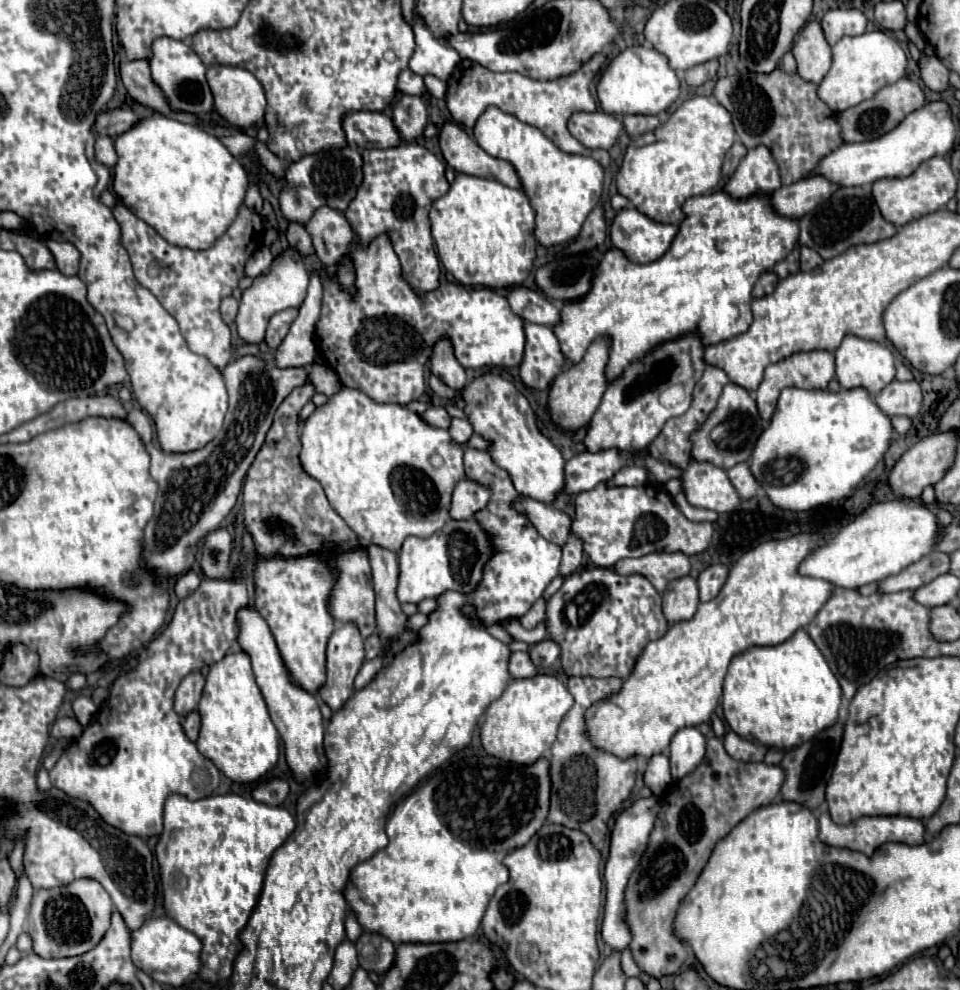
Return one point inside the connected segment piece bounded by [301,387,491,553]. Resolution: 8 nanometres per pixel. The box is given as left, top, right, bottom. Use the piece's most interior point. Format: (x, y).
(375, 462)

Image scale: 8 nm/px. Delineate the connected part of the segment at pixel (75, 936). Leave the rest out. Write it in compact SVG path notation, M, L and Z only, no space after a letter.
M79 879L67 887L57 889L39 889L33 893L33 903L27 919L27 931L33 937L33 951L45 959L83 955L103 939L103 933L107 933L111 925L113 911L115 905L109 893L91 879Z

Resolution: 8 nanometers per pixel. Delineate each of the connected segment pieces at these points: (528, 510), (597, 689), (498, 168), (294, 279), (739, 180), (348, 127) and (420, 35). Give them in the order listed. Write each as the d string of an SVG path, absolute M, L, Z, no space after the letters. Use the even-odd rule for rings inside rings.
M521 497L515 507L519 511L523 511L531 523L535 525L535 529L551 543L555 545L565 545L567 537L571 535L571 517L565 515L563 511L551 507L551 505L545 505L545 503L539 503L535 499L529 499L529 497Z
M569 677L567 689L573 695L575 703L559 727L557 741L553 743L549 757L551 809L547 821L565 825L569 829L579 829L587 833L595 845L605 839L609 831L607 821L621 807L621 803L629 799L633 791L637 777L637 757L621 759L599 747L593 747L585 729L585 711L593 703L617 693L621 685L623 679L619 677Z
M445 123L441 127L439 147L447 165L453 167L457 173L495 179L513 189L523 189L515 167L505 159L497 159L485 153L459 125Z
M295 249L283 251L273 259L273 265L269 273L259 275L249 289L243 291L243 297L239 301L239 313L237 313L237 333L245 343L261 343L265 339L267 321L273 313L279 313L287 307L301 307L309 285L309 273L303 265L301 255Z
M759 145L749 149L739 169L727 181L725 191L733 197L749 197L751 193L773 193L781 187L779 167L771 157L771 149Z
M351 113L345 117L343 127L349 143L361 149L391 149L403 143L393 119L385 113Z
M422 23L413 25L416 48L409 61L409 69L417 75L435 75L441 81L447 81L461 61L459 53L436 40L431 31Z

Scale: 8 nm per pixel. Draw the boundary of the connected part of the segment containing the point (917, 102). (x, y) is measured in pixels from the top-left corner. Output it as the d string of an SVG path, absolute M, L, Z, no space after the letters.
M903 77L903 79L899 79L897 83L885 85L883 89L879 89L873 99L867 99L867 101L863 101L863 103L859 103L859 105L843 111L843 113L839 113L841 137L843 137L847 143L877 139L877 137L881 137L881 135L889 133L891 129L895 129L909 113L921 109L925 103L927 103L927 101L925 101L923 89L921 89L915 81Z

